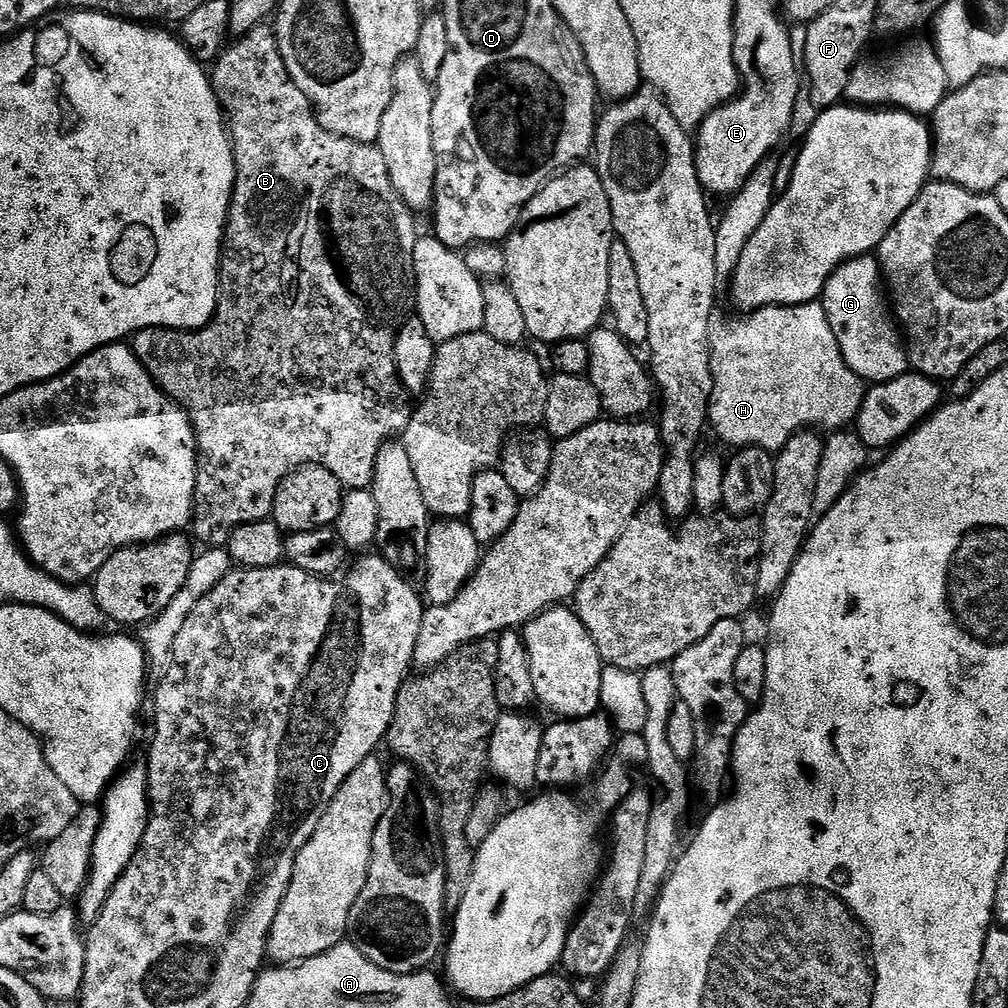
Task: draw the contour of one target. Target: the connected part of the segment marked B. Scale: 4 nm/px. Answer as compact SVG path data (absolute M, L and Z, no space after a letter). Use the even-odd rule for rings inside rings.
M267 23L259 24L257 28L250 30L245 36L233 39L231 42L233 44L230 45L231 43L229 43L221 51L210 68L212 89L218 98L220 108L224 112L228 141L232 144L232 157L234 158L234 166L236 167L236 181L234 182L234 190L232 191L232 201L228 207L228 223L224 226L224 242L220 250L220 291L216 298L216 313L214 313L212 321L205 328L197 328L195 332L147 328L146 330L137 332L130 340L132 353L139 358L140 364L148 371L152 381L157 384L165 396L169 396L172 400L176 401L187 412L188 421L192 424L192 429L196 435L196 498L192 506L190 532L197 541L200 539L204 543L204 546L208 548L225 547L230 538L230 534L234 534L234 530L238 530L240 524L250 524L259 520L269 519L272 515L272 503L274 502L274 494L278 490L278 486L295 468L303 468L305 464L317 464L326 470L330 470L330 474L334 474L334 478L338 478L338 482L345 489L371 489L372 479L374 478L374 462L378 458L378 450L382 450L382 446L389 443L395 437L392 436L395 432L396 435L403 433L404 427L408 425L410 415L410 404L408 408L409 397L406 395L406 391L403 385L400 384L400 380L396 374L394 344L396 334L406 319L404 307L407 304L409 307L410 304L412 251L414 250L418 237L416 224L412 221L414 219L414 213L411 208L407 208L404 205L399 194L392 188L390 174L386 170L386 160L382 158L380 149L376 144L359 144L353 140L343 140L341 136L332 136L316 121L312 103L306 98L306 94L302 94L302 90L298 90L298 86L292 81L290 74L286 70L286 66L282 62L282 56L278 50L278 42L276 41L275 27L269 26Z

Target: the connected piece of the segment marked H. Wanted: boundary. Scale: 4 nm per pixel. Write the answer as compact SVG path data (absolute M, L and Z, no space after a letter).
M820 302L810 304L793 304L791 306L777 306L775 308L757 308L745 315L744 320L719 320L711 321L708 329L708 346L712 349L710 354L710 370L712 371L712 393L708 402L708 424L716 431L720 440L733 444L733 449L763 448L765 451L775 454L790 442L790 438L798 432L805 430L844 430L860 415L860 407L864 401L866 391L865 381L854 375L844 364L840 354L840 347L834 338L834 330L830 330L830 322L824 313L824 305Z

